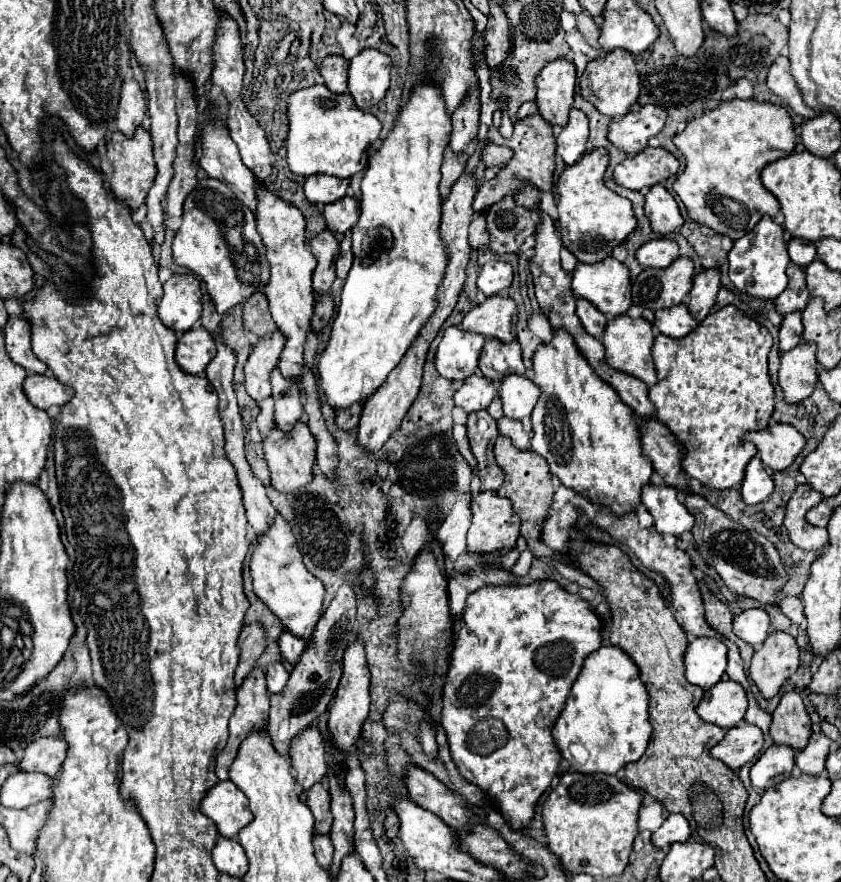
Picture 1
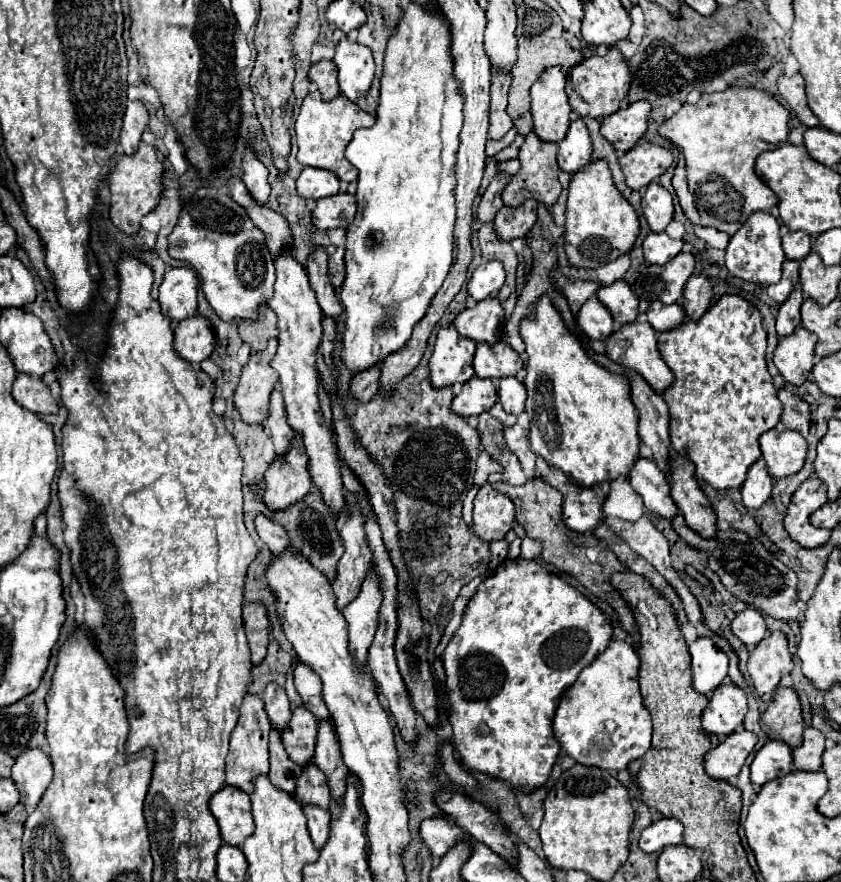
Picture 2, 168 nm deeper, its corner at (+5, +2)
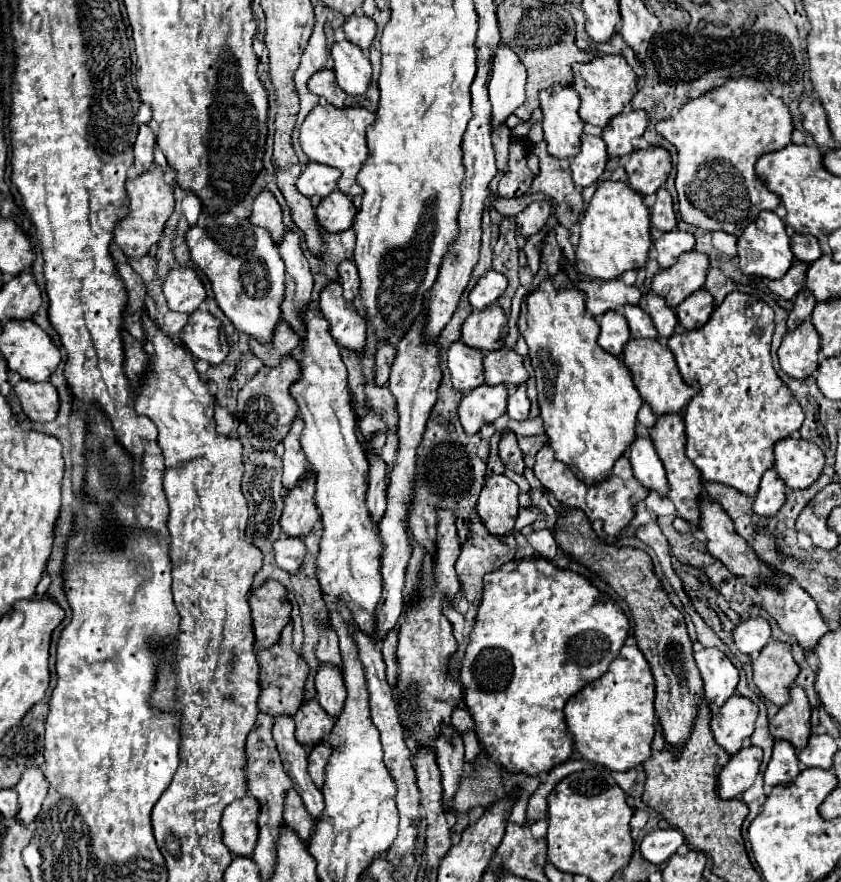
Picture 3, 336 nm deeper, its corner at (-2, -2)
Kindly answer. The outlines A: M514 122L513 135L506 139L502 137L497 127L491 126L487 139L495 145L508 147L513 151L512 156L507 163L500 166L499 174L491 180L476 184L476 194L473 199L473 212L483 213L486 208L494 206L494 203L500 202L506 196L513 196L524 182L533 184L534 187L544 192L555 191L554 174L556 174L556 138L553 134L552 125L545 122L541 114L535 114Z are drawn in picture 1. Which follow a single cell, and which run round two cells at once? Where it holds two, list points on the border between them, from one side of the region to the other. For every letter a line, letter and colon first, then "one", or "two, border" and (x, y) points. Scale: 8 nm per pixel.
A: one

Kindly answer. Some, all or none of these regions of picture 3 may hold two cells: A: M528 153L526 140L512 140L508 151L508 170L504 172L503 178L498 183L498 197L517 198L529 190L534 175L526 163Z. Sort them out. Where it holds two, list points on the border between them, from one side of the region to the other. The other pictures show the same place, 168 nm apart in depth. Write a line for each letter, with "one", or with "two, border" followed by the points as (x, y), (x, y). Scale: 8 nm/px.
A: one

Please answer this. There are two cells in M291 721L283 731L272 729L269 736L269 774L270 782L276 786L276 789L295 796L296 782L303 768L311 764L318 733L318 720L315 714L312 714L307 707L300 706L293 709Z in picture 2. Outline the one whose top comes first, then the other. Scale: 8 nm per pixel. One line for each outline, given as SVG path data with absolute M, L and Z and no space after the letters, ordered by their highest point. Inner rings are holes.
M307 707L293 709L291 721L281 731L282 744L293 764L305 768L311 764L318 733L318 720Z
M272 729L269 736L269 774L270 782L276 786L276 789L295 796L296 782L303 768L293 764L287 753L285 753L282 744L281 732Z

